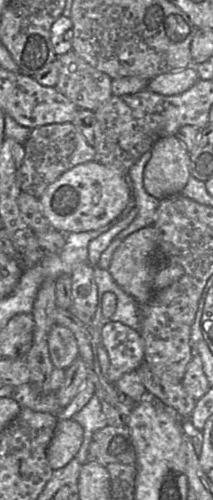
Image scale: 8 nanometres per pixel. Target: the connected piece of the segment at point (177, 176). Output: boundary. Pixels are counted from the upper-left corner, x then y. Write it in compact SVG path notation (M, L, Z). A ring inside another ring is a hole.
M176 136L160 138L153 144L150 153L144 169L144 187L147 193L159 200L180 194L191 177L189 152L182 141Z

